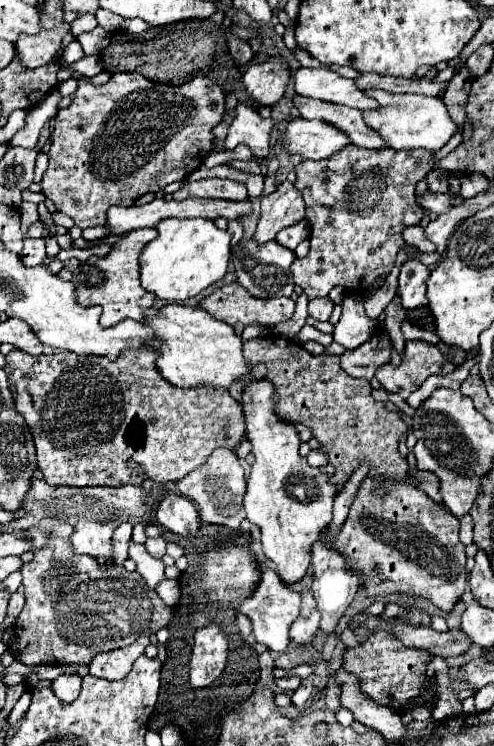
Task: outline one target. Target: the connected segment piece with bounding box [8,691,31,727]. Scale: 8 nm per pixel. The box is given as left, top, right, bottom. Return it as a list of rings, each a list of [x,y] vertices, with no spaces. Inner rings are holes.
[[[26,691],[15,704],[9,714],[8,723],[13,726],[28,710],[31,704],[31,692]]]

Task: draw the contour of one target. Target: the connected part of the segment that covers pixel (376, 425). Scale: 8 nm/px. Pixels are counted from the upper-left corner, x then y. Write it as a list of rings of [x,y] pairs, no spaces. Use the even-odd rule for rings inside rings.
[[[275,334],[245,342],[243,352],[249,366],[265,364],[265,380],[269,380],[275,386],[273,408],[279,420],[305,424],[311,430],[313,438],[319,442],[319,452],[327,454],[327,464],[335,468],[331,484],[337,486],[337,492],[343,490],[345,482],[351,478],[351,474],[359,468],[361,462],[369,462],[369,472],[353,496],[353,504],[349,508],[345,524],[333,538],[329,536],[329,528],[325,528],[319,540],[331,540],[335,548],[343,552],[347,564],[351,564],[351,568],[359,572],[359,590],[365,596],[419,596],[433,602],[443,612],[449,612],[453,604],[461,598],[467,582],[465,546],[459,542],[459,520],[451,516],[443,506],[435,504],[423,490],[407,482],[409,466],[397,450],[399,436],[407,432],[407,424],[395,412],[387,412],[383,402],[375,402],[371,398],[371,386],[367,380],[355,380],[347,376],[339,366],[339,356],[313,356],[297,340],[287,340]],[[375,476],[383,476],[383,482],[377,482]]]

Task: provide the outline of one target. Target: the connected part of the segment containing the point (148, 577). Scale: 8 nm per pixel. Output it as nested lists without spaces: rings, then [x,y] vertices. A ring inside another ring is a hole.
[[[129,540],[129,558],[137,564],[137,572],[147,582],[147,588],[155,590],[157,584],[165,578],[163,562],[153,558],[153,556],[149,556],[149,552],[145,552],[145,546],[137,544],[133,540]]]

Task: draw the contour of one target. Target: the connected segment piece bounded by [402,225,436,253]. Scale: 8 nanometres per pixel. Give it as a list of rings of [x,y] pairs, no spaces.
[[[420,225],[405,228],[402,237],[405,242],[412,243],[421,252],[432,253],[436,249],[435,245],[426,238],[424,229]]]

